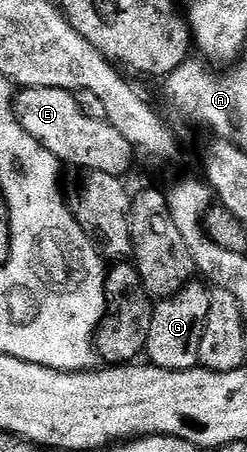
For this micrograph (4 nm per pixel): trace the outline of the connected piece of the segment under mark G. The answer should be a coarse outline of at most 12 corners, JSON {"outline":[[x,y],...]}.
{"outline":[[189,282],[153,305],[146,351],[163,370],[200,366],[212,290]]}

